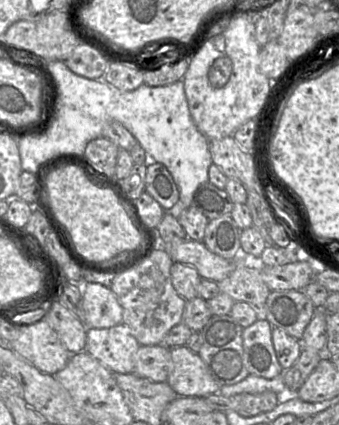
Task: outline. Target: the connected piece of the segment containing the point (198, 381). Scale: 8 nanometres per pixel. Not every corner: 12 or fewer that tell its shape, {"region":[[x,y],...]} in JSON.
{"region":[[171,349],[167,382],[178,396],[220,391],[199,354]]}

